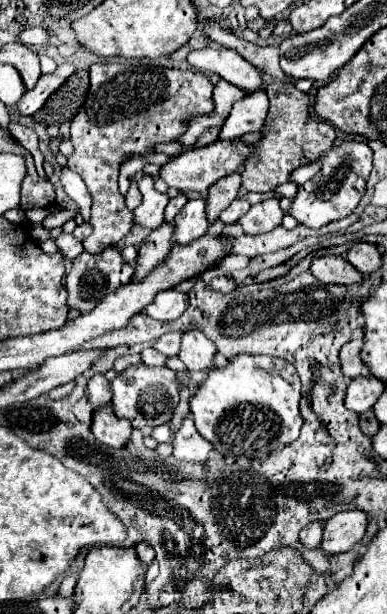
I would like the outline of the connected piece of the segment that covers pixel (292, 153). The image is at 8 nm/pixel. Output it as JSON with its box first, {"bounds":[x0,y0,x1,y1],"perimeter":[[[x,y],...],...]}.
{"bounds":[242,84,336,192],"perimeter":[[[276,84],[266,86],[270,98],[270,110],[266,126],[262,130],[262,140],[254,144],[252,156],[244,164],[242,190],[246,192],[270,192],[280,184],[290,182],[290,176],[296,168],[316,162],[324,152],[332,148],[336,130],[322,118],[314,118],[310,112],[308,94],[300,92],[294,84]]]}

